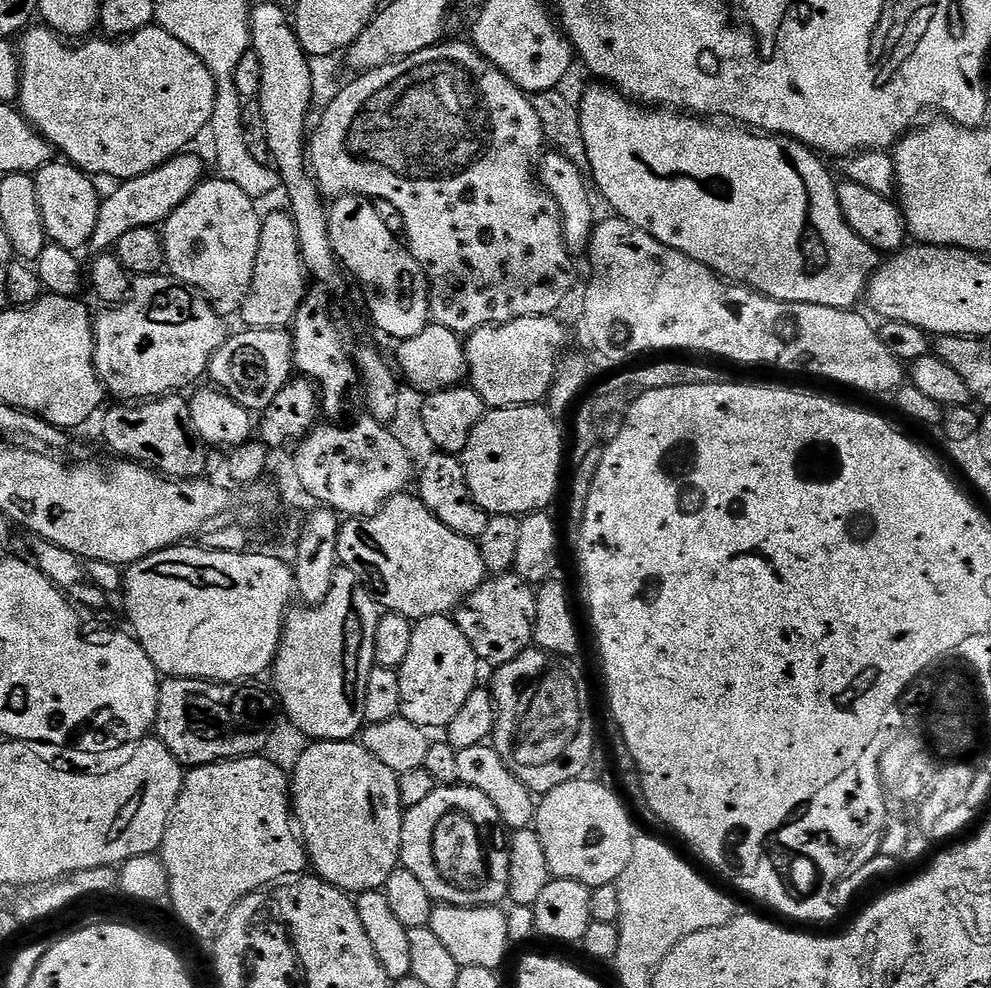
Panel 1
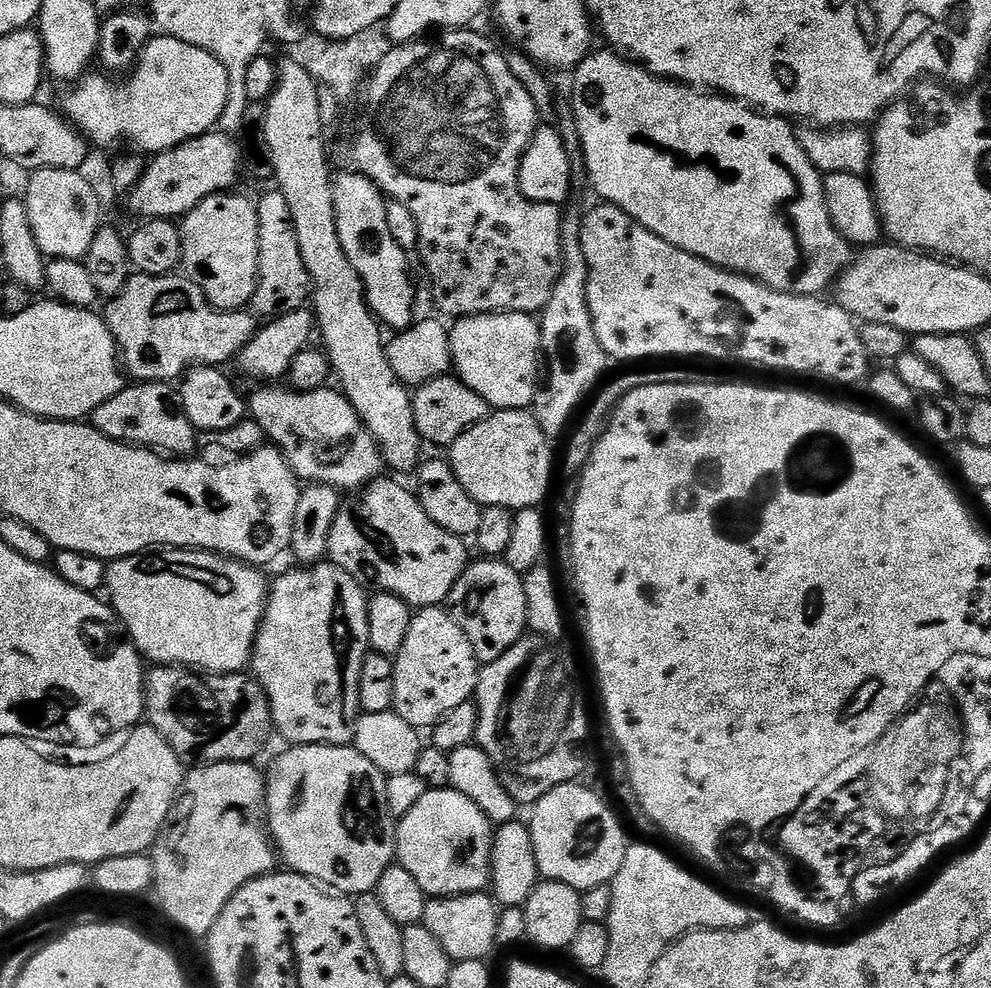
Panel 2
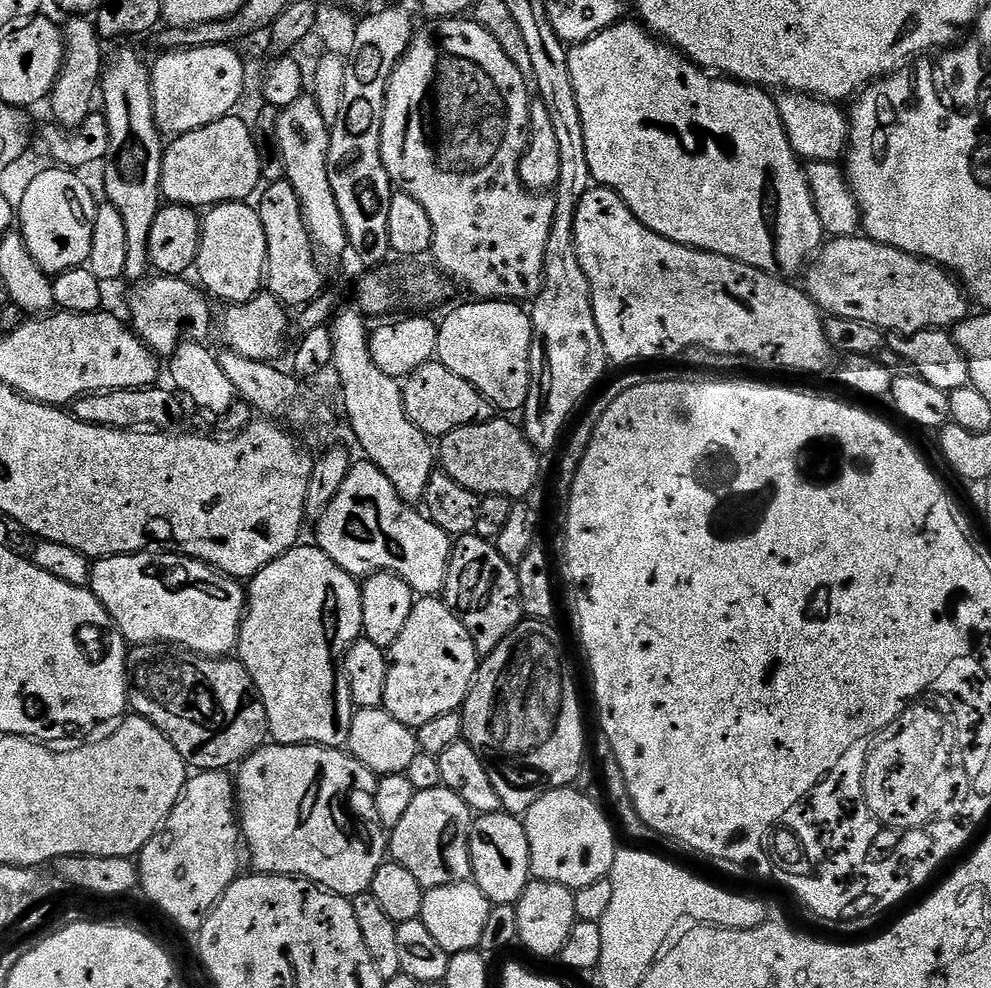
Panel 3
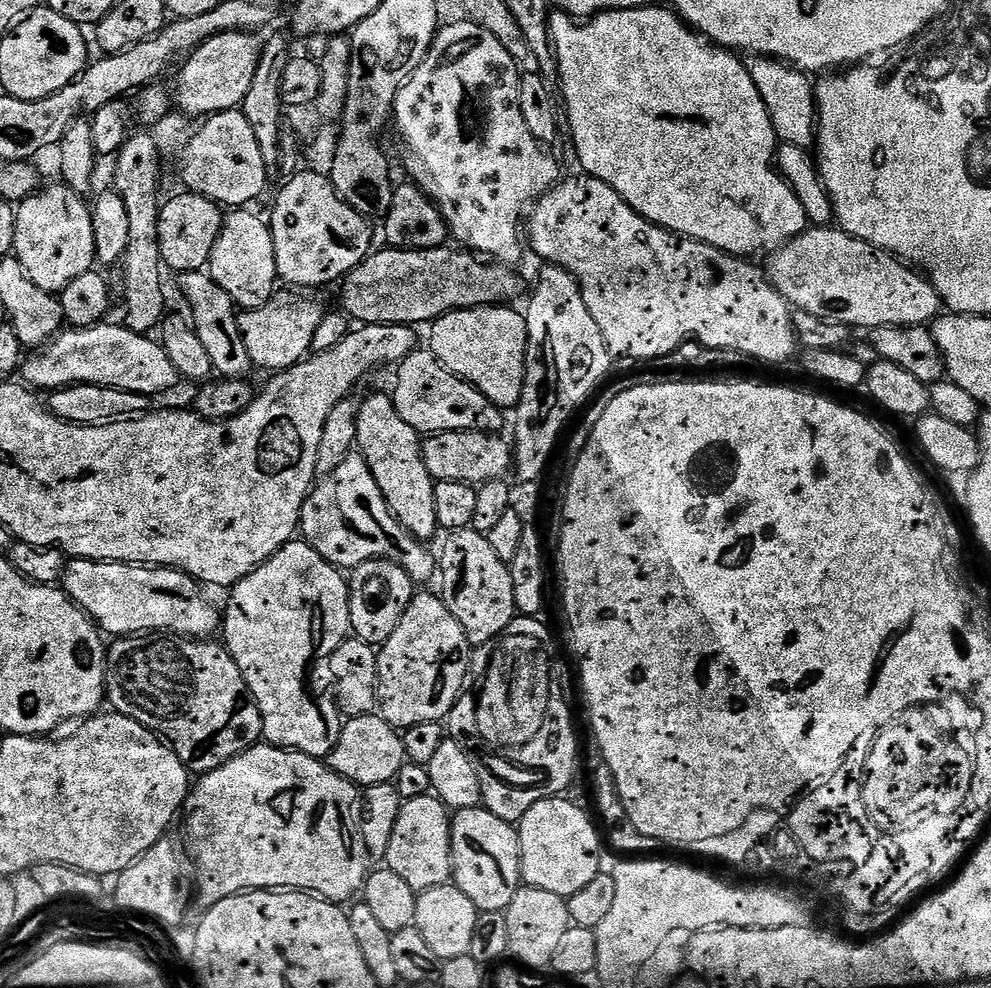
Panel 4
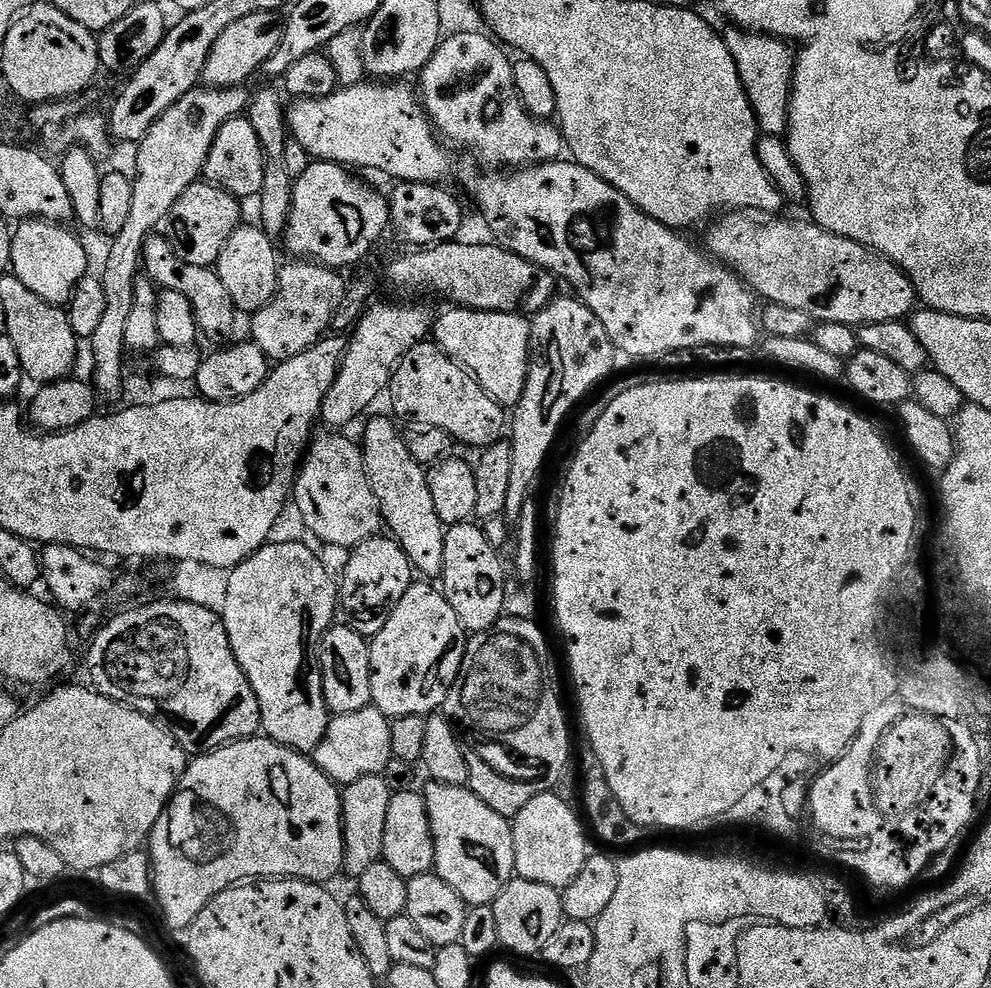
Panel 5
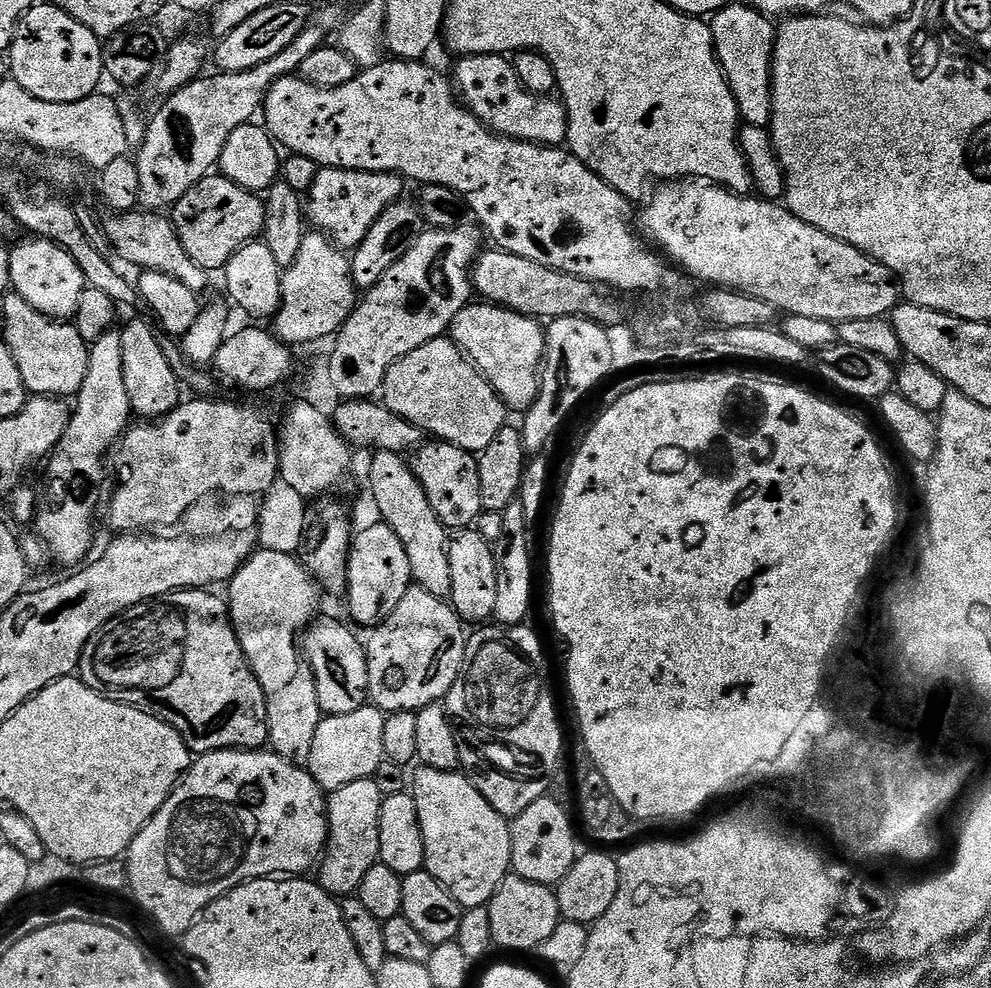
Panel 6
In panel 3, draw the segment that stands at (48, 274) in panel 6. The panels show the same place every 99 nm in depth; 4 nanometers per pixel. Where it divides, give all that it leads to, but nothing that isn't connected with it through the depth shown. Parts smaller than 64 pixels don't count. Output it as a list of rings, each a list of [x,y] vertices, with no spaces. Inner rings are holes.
[[[63,166],[51,167],[25,186],[20,200],[18,196],[18,231],[41,270],[59,274],[87,265],[98,203],[91,197],[83,175]]]

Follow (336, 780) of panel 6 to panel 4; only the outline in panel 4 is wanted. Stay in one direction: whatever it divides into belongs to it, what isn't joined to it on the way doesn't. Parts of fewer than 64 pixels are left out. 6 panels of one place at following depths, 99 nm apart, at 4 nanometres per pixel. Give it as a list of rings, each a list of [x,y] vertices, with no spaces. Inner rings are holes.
[[[365,714],[345,719],[330,757],[332,769],[358,786],[393,783],[398,770],[402,770],[405,762],[403,735],[379,714]]]

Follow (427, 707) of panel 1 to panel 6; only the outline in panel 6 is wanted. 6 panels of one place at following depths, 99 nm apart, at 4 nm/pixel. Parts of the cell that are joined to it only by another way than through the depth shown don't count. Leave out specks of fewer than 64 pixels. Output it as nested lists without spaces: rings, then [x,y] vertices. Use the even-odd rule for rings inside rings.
[[[413,586],[366,640],[368,695],[381,712],[414,712],[443,701],[454,686],[464,661],[465,621],[447,599]]]

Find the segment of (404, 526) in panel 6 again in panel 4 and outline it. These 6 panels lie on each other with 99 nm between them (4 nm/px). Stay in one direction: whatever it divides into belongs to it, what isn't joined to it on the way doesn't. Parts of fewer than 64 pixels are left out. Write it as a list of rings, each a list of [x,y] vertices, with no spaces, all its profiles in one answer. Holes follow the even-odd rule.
[[[391,395],[368,396],[360,400],[360,409],[356,419],[356,448],[359,455],[370,466],[378,490],[386,498],[390,510],[402,526],[406,526],[412,536],[425,542],[438,532],[438,510],[434,510],[434,490],[437,481],[432,479],[430,470],[426,470],[422,451],[421,433],[402,419],[402,414],[394,406]]]

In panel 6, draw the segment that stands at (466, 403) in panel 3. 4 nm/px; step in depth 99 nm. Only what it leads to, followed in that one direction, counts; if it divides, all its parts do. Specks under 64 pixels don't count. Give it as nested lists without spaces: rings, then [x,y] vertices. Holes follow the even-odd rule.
[[[451,338],[431,340],[418,350],[410,350],[406,358],[394,362],[384,379],[382,389],[382,403],[394,414],[398,414],[403,420],[409,420],[414,426],[418,426],[429,437],[445,444],[453,444],[462,450],[473,454],[479,454],[494,442],[498,430],[506,426],[506,409],[500,400],[500,395],[488,384],[476,365],[465,356],[462,349]]]

